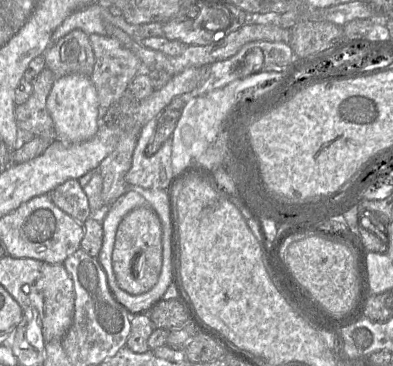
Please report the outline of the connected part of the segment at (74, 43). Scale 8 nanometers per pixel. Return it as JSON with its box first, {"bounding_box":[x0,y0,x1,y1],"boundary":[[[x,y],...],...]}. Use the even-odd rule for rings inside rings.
{"bounding_box":[44,29,95,78],"boundary":[[[76,29],[51,44],[44,53],[46,67],[56,78],[70,74],[90,77],[94,70],[95,56],[89,35]]]}

